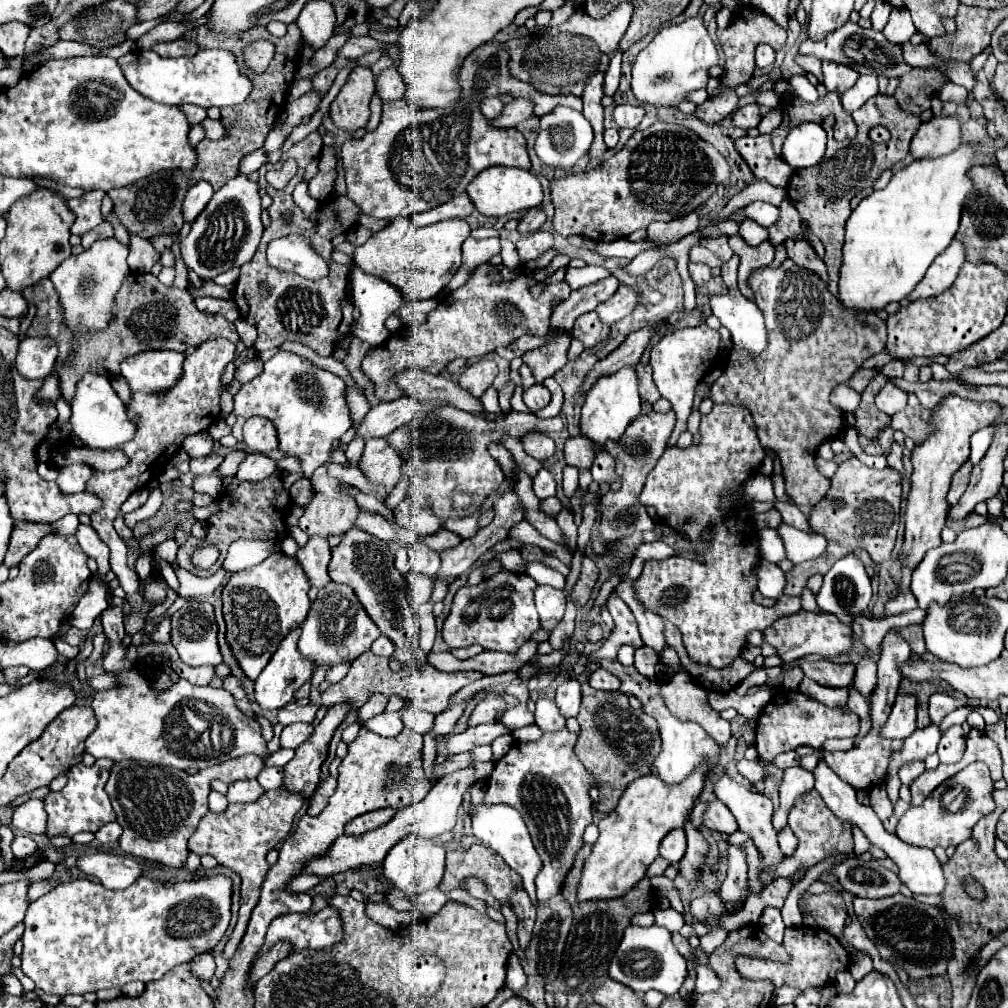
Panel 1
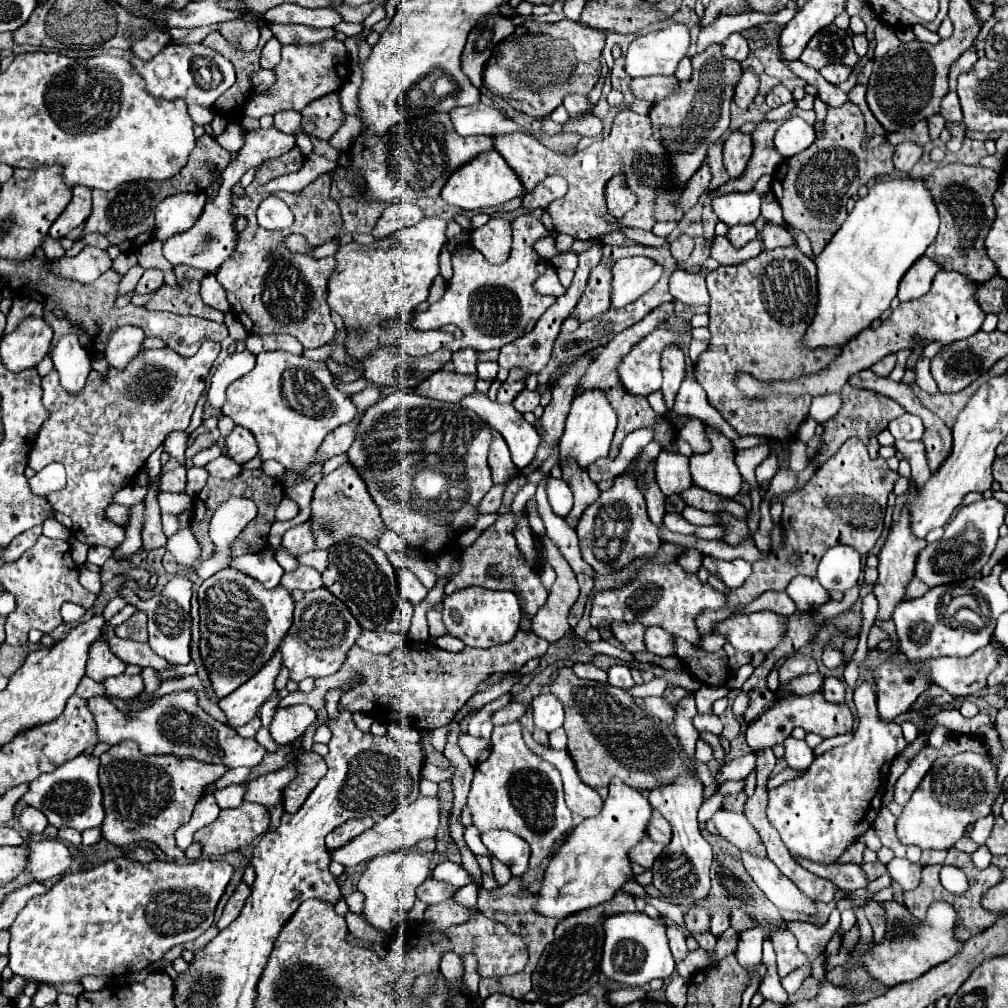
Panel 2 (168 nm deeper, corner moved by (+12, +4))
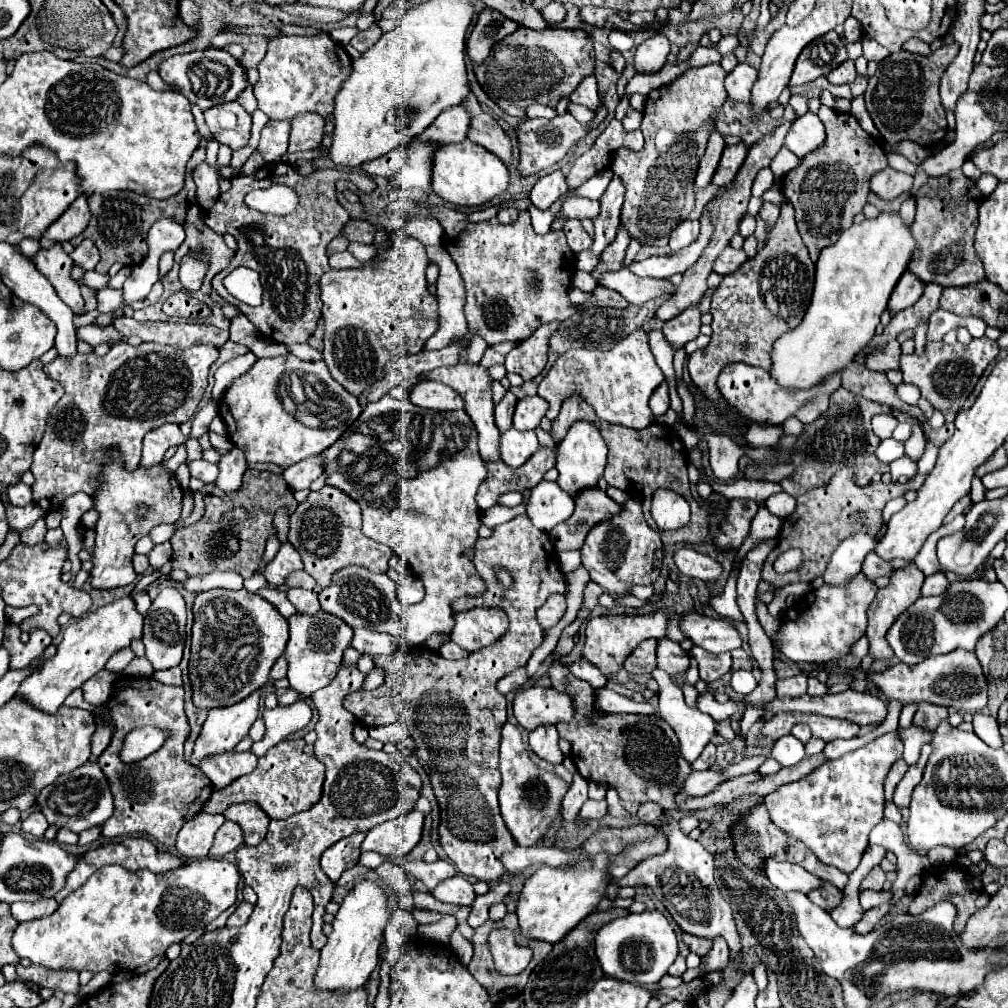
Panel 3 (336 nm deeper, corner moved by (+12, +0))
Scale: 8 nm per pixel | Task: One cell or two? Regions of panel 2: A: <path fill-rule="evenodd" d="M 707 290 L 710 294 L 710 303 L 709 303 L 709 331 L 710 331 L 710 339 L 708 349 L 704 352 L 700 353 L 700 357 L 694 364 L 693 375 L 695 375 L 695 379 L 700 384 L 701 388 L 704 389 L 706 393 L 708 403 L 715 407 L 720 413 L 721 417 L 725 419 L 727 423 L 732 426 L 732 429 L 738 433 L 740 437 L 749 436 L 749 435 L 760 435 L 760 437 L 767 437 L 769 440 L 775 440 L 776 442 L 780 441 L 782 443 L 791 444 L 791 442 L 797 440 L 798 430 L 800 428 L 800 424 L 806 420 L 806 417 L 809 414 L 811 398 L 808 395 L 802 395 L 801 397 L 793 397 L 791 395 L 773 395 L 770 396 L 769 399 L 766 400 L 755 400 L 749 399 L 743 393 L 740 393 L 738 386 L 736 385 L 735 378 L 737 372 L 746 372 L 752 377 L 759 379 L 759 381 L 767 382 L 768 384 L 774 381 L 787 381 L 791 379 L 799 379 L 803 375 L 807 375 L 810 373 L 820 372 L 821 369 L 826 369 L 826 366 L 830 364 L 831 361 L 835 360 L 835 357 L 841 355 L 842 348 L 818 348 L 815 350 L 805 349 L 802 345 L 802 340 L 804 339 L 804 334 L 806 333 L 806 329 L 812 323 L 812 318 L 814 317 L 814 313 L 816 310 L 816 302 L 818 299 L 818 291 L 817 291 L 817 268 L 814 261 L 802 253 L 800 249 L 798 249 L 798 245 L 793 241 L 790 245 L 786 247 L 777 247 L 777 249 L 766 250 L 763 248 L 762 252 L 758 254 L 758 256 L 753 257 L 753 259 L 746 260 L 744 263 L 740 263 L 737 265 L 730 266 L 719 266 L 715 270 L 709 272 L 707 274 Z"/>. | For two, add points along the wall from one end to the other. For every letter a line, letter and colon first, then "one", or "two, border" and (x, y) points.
A: one

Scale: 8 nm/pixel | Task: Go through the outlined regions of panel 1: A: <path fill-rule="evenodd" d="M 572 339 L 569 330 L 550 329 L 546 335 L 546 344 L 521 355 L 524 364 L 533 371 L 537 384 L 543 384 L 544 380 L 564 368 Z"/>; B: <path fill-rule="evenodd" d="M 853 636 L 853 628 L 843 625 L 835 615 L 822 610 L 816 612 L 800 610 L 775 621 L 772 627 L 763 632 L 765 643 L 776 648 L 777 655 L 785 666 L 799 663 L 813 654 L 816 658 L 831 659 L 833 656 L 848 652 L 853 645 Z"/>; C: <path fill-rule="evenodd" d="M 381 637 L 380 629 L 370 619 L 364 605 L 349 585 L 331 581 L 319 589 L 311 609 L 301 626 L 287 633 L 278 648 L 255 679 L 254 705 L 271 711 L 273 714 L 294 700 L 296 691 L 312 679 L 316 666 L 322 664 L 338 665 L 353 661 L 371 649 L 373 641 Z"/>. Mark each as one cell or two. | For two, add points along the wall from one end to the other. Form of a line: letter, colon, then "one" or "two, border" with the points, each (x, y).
A: one
B: one
C: two, border (301, 626), (300, 634), (297, 638), (297, 649), (302, 655), (308, 657), (317, 665)

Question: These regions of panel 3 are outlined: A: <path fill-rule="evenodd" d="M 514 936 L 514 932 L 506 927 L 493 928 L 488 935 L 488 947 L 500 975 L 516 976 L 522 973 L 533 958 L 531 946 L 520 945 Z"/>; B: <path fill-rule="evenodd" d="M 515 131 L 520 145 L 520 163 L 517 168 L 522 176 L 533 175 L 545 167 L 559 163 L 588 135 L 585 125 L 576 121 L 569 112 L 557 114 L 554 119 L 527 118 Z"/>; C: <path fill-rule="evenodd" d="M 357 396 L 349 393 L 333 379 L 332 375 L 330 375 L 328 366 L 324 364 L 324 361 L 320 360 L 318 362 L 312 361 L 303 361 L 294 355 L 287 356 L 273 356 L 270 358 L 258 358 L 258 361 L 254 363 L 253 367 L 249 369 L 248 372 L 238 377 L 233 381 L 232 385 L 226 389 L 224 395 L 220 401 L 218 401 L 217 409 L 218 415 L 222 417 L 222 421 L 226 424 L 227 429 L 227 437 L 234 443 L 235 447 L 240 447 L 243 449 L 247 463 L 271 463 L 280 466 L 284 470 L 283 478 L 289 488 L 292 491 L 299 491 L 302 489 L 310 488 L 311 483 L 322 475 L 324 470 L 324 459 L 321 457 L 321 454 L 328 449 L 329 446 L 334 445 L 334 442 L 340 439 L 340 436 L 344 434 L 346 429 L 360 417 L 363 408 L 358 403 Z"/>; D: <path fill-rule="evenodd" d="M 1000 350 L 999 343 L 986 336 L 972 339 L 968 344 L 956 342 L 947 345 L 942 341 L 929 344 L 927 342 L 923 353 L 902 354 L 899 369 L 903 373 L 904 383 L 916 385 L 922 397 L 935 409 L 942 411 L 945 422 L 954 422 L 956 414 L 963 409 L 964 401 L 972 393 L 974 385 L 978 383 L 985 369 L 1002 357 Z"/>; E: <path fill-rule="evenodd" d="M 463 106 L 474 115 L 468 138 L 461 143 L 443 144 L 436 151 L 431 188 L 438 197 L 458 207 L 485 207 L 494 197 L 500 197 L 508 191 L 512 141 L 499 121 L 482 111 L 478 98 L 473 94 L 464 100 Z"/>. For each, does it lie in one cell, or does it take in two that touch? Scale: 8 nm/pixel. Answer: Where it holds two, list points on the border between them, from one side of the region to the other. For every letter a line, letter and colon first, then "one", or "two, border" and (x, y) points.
A: one
B: one
C: two, border (320, 454), (305, 456), (284, 470)
D: one
E: two, border (467, 139), (487, 148), (507, 166)

